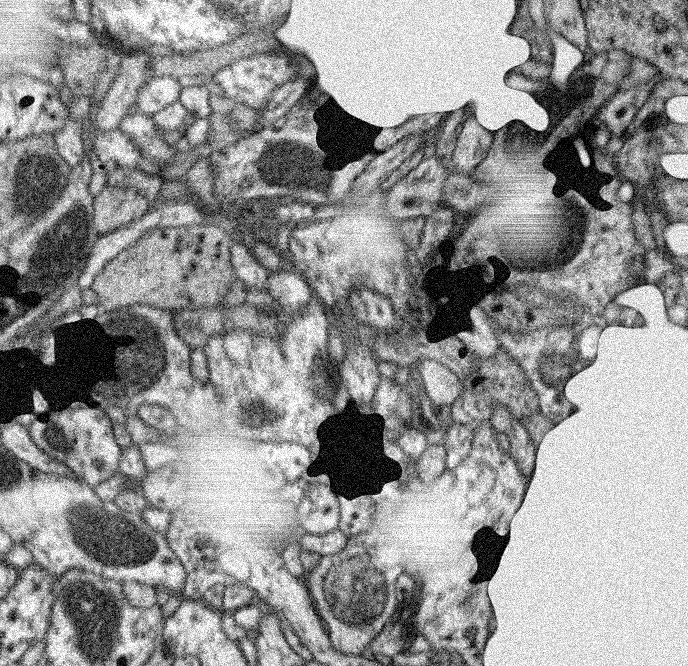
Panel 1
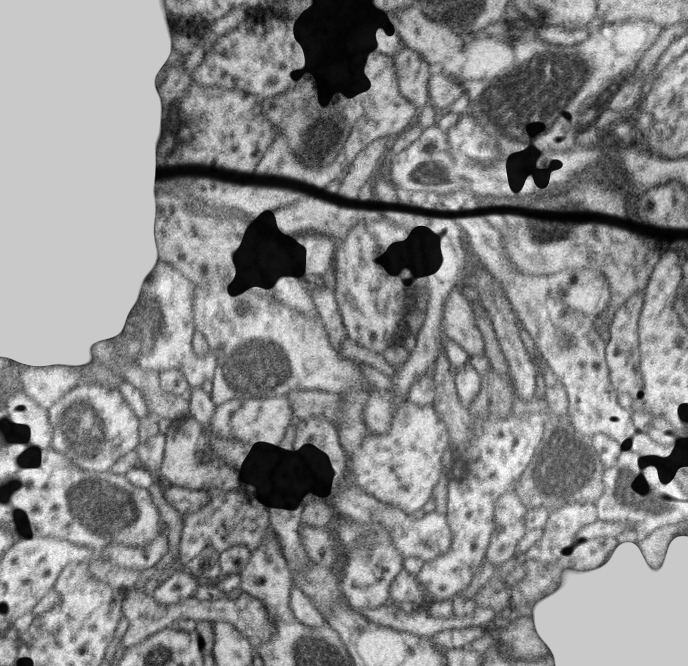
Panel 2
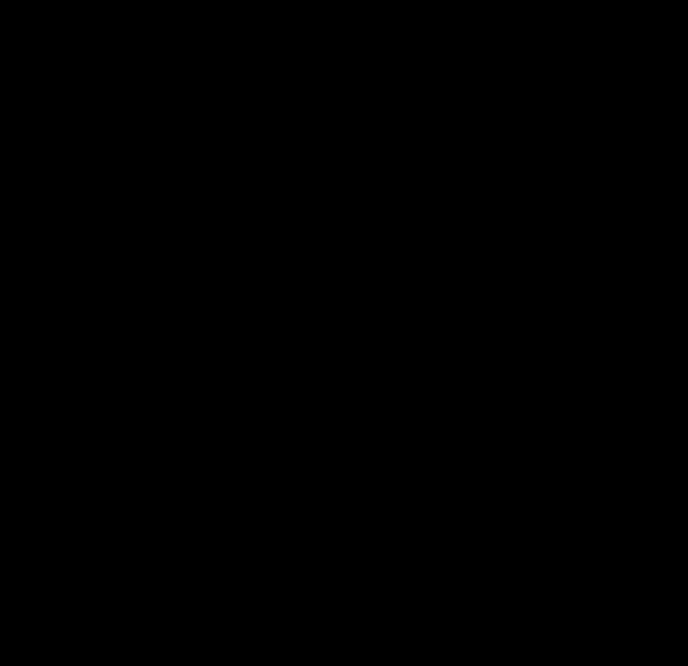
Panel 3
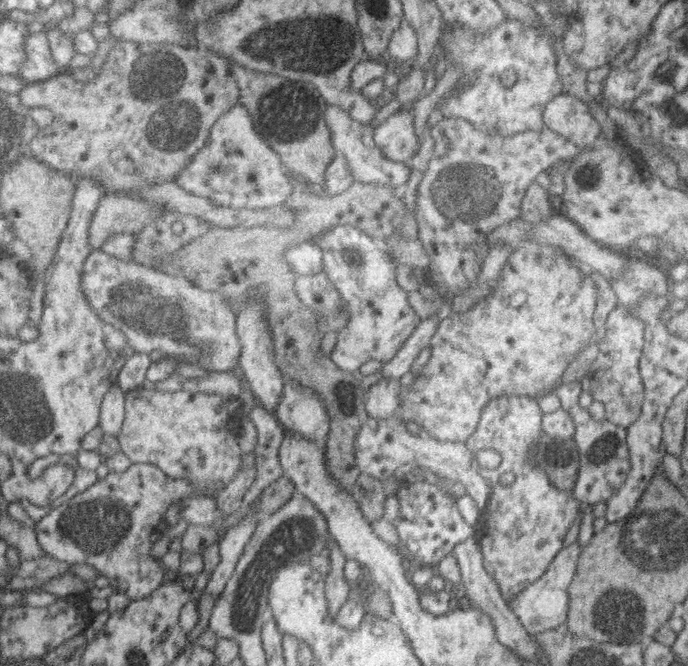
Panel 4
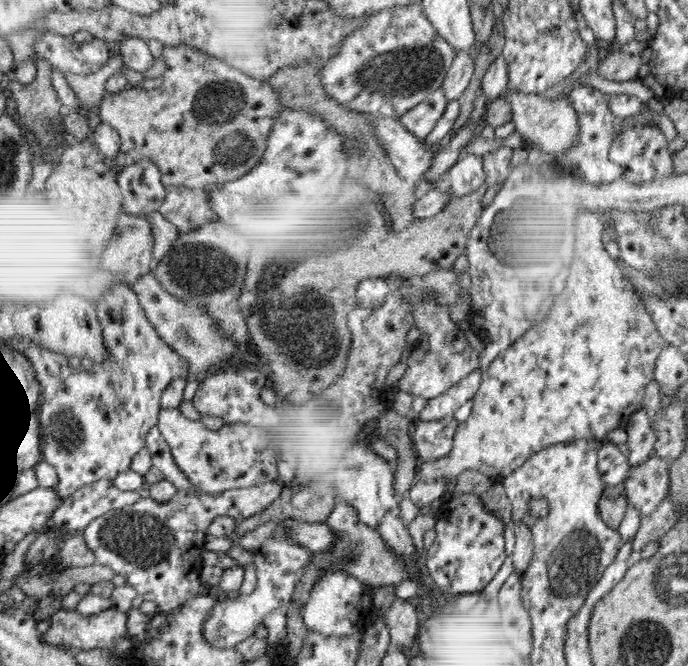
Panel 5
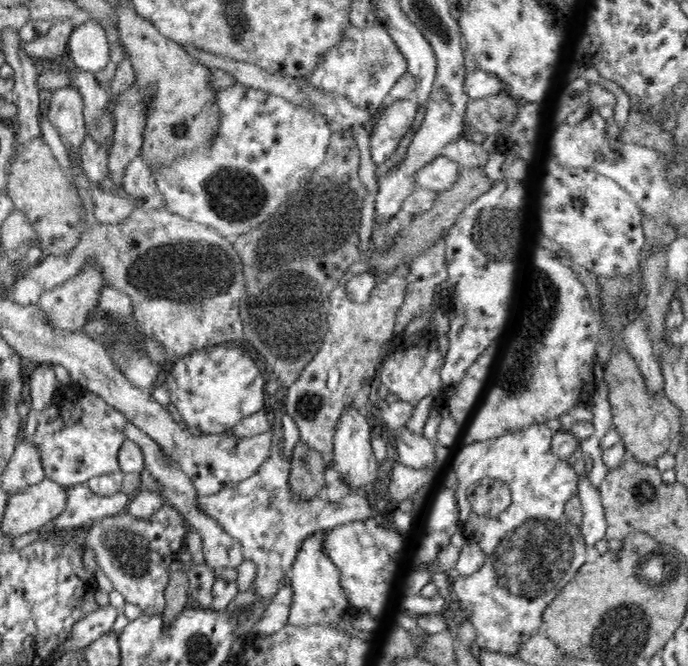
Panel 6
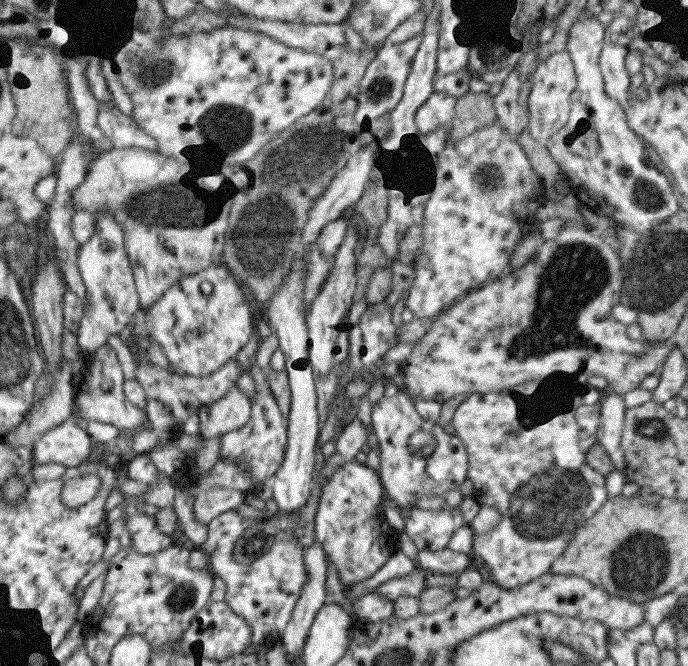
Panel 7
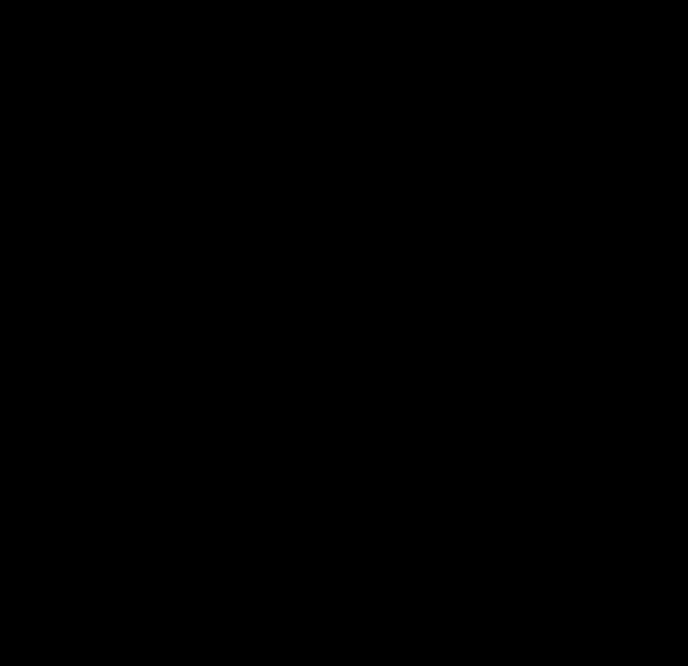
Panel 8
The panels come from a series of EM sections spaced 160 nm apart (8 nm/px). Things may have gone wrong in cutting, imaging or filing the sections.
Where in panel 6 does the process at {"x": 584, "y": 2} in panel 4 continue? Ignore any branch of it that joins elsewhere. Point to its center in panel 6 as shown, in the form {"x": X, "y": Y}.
{"x": 643, "y": 41}

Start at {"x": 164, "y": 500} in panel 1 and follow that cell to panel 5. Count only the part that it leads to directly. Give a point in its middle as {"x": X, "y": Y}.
{"x": 241, "y": 456}

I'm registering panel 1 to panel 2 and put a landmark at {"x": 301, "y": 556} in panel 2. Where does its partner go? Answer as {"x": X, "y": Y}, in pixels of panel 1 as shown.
{"x": 297, "y": 598}

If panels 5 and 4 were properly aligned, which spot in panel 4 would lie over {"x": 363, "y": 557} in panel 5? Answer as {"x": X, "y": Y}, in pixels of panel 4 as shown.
{"x": 318, "y": 534}

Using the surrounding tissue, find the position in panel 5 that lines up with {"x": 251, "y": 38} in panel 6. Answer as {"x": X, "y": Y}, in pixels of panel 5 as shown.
{"x": 292, "y": 47}

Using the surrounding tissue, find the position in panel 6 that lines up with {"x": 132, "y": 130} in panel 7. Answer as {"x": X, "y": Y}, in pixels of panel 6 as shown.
{"x": 131, "y": 194}

